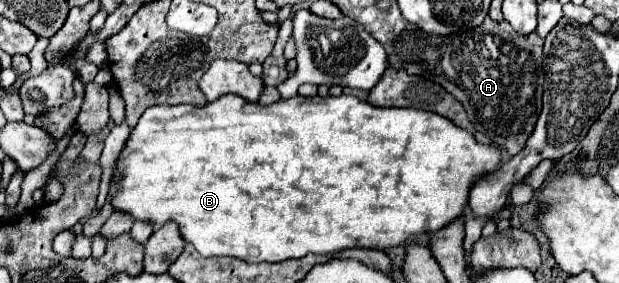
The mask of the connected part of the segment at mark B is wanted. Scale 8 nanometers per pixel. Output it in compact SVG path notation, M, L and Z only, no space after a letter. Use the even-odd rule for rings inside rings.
M224 95L224 97L220 97L220 99L216 99L216 101L212 101L212 103L208 103L206 107L192 107L192 105L156 105L156 107L148 107L146 111L144 111L144 115L140 117L140 121L138 121L138 125L132 129L132 133L130 133L130 137L128 137L128 141L126 141L126 147L124 147L124 151L120 153L120 159L118 159L118 167L116 167L116 177L120 177L120 191L116 193L116 197L112 199L112 205L114 205L114 209L118 209L118 211L124 211L124 213L130 213L134 219L138 219L138 221L150 221L150 223L154 223L154 225L164 225L166 221L176 221L178 225L180 225L180 233L182 233L182 237L186 239L186 241L190 241L194 247L196 247L196 251L200 253L200 255L204 255L204 257L218 257L218 255L228 255L228 257L238 257L238 259L242 259L242 261L246 261L246 263L262 263L262 261L268 261L268 263L276 263L276 261L284 261L284 259L298 259L298 257L306 257L308 253L314 253L314 255L334 255L334 253L340 253L340 251L344 251L344 249L378 249L378 251L386 251L386 249L392 249L392 247L400 247L400 245L406 245L412 237L416 237L416 235L428 235L428 233L436 233L436 231L440 231L442 227L446 227L448 223L452 223L452 221L456 221L458 217L466 217L466 213L468 213L468 193L470 193L470 189L472 189L472 185L478 181L478 179L482 179L482 177L486 177L486 175L490 175L490 173L494 173L496 169L500 167L500 149L498 147L494 147L494 145L482 145L482 143L478 143L476 139L474 139L474 135L472 133L468 133L466 129L460 129L460 127L456 127L450 119L446 119L446 117L442 117L442 115L436 115L436 113L430 113L430 111L422 111L422 109L380 109L380 107L374 107L374 105L370 105L368 101L360 101L358 97L352 97L352 95L340 95L340 97L332 97L332 95L328 95L328 97L320 97L320 95L316 95L316 97L302 97L302 95L296 95L296 97L292 97L292 99L280 99L280 101L276 101L274 105L268 105L268 107L262 107L262 105L258 105L258 103L250 103L250 101L246 101L246 99L242 99L242 97L236 97L236 95Z

